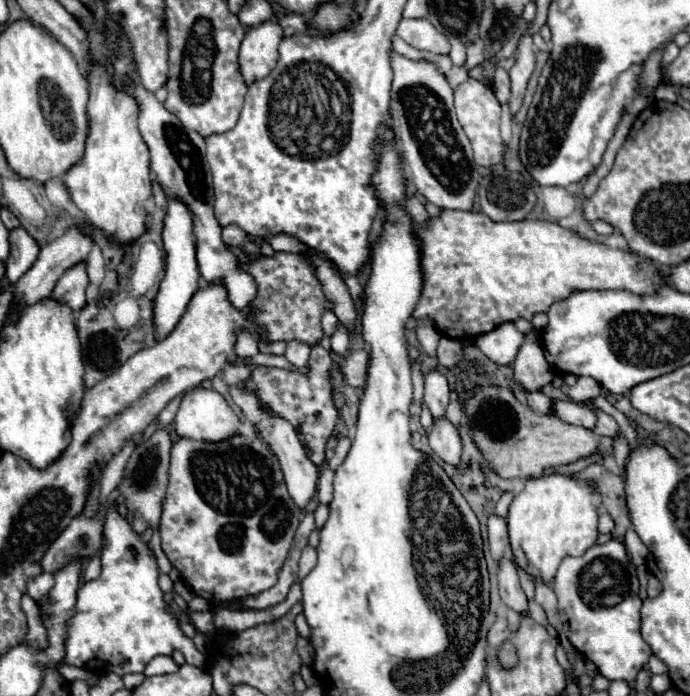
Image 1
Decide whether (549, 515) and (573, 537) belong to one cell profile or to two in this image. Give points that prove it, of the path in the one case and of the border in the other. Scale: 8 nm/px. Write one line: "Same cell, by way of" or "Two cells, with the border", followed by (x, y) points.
Same cell, by way of (561, 528)

